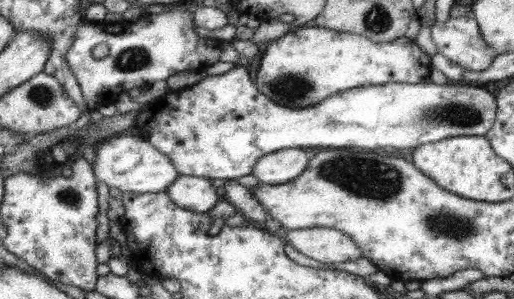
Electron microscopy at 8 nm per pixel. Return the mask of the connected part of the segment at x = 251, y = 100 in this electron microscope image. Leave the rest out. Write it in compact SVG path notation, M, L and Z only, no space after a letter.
M238 65L221 76L206 76L195 86L157 97L138 116L140 136L118 135L94 148L92 168L98 182L123 193L166 191L178 208L207 214L218 202L210 180L234 180L251 174L262 156L292 148L378 150L390 146L406 150L453 136L484 137L498 114L495 92L451 82L443 86L426 81L350 88L314 108L280 106L256 86L246 67Z

